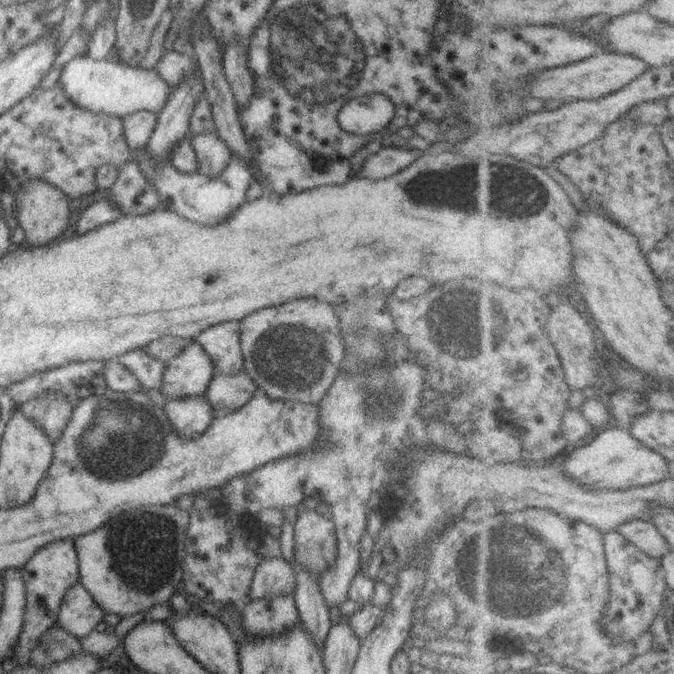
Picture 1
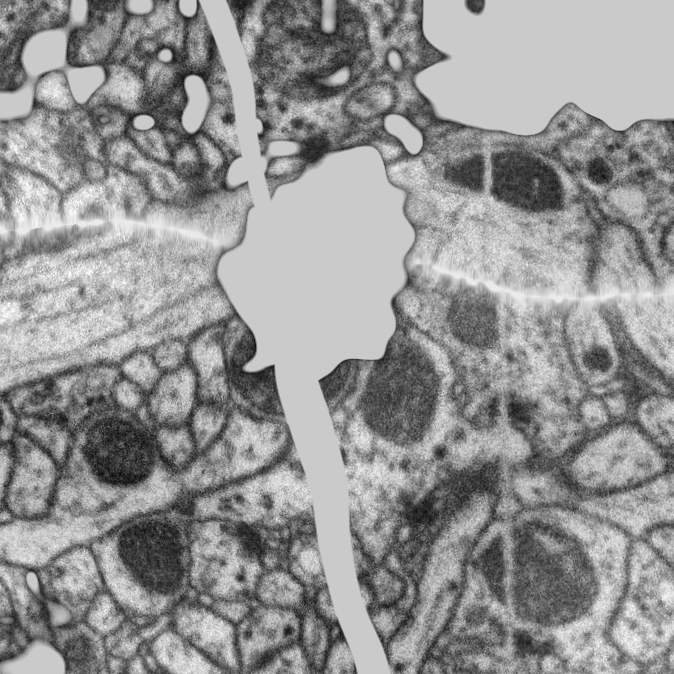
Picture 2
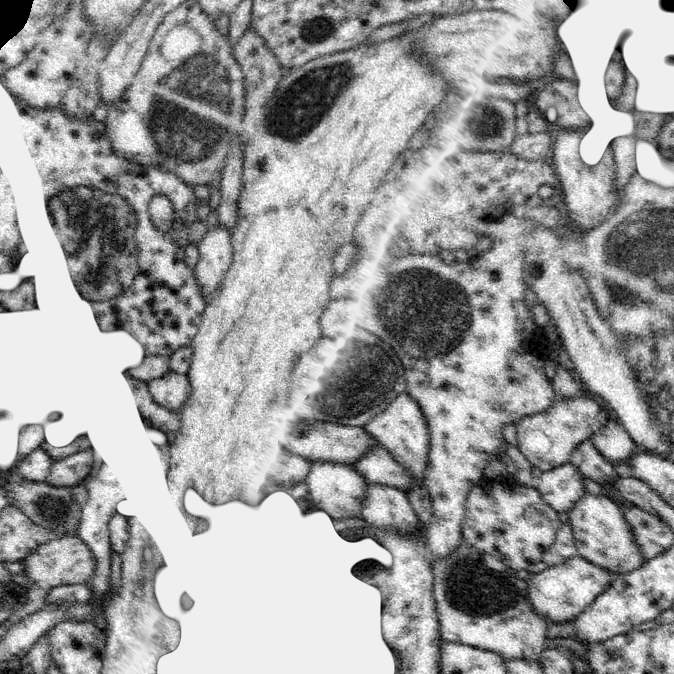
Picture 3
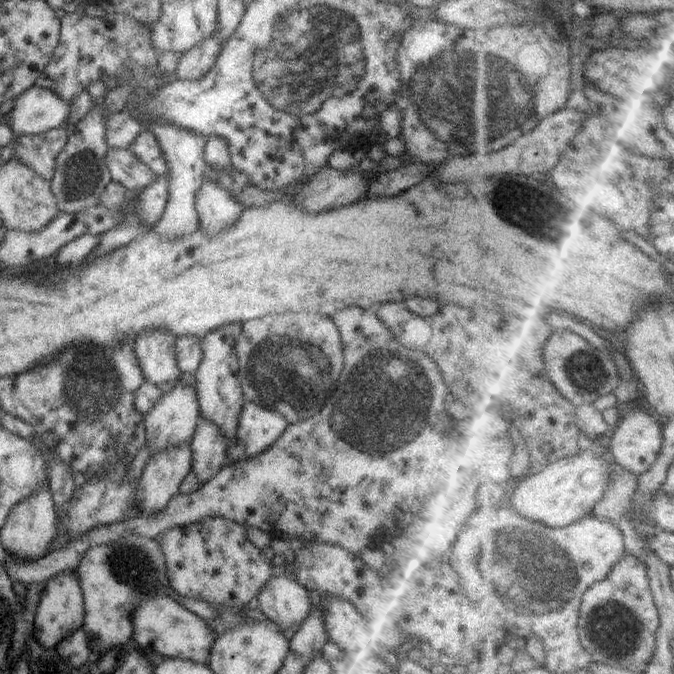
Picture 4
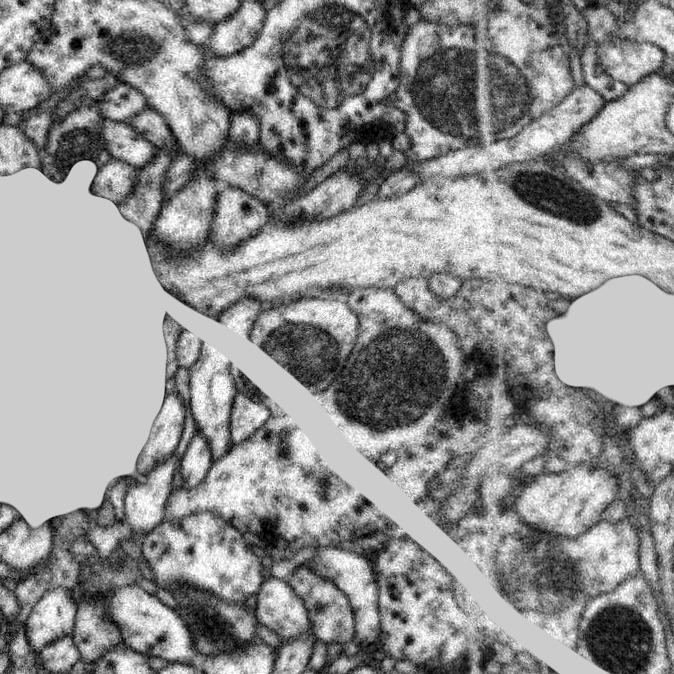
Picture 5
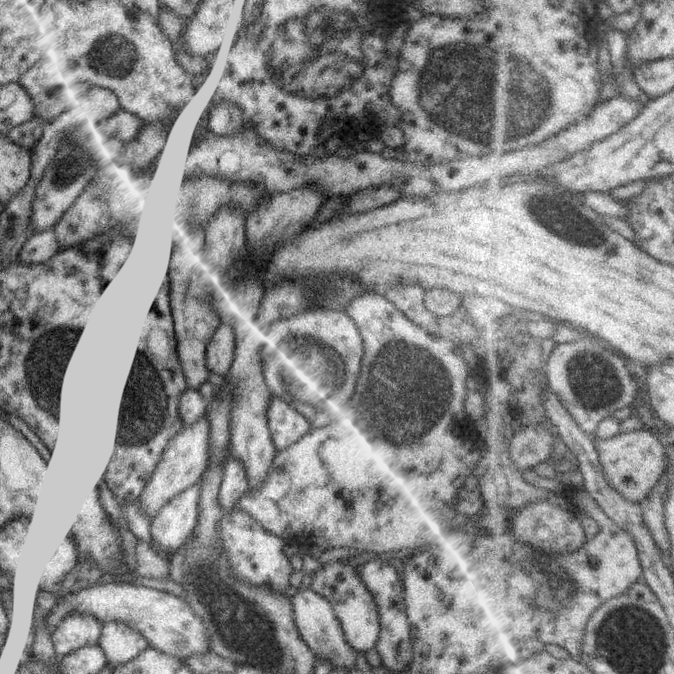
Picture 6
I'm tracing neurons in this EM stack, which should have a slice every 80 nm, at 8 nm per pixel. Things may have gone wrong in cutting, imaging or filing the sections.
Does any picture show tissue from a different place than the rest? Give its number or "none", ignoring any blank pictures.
none

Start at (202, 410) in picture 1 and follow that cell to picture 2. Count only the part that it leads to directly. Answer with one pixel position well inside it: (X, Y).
(175, 444)

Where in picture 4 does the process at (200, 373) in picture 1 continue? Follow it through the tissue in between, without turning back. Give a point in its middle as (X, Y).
(173, 420)

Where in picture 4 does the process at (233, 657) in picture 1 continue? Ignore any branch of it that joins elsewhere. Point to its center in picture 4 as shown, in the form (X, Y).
(159, 625)

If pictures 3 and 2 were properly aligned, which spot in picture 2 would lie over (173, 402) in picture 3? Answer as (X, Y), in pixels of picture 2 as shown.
(187, 187)

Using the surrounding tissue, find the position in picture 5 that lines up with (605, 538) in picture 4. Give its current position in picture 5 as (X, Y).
(617, 542)

